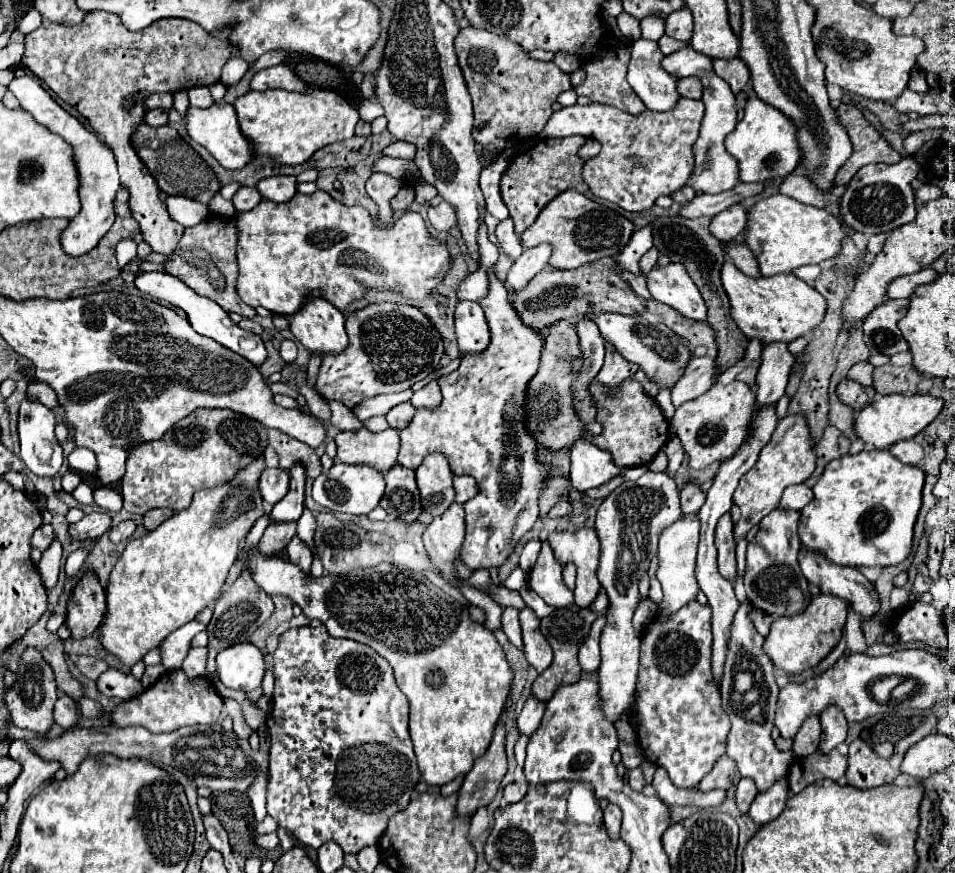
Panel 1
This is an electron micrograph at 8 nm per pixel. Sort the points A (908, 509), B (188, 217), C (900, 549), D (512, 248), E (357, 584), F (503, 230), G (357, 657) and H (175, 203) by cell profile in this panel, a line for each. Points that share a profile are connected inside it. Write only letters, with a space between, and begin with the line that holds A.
A C
B H
D F
E
G

